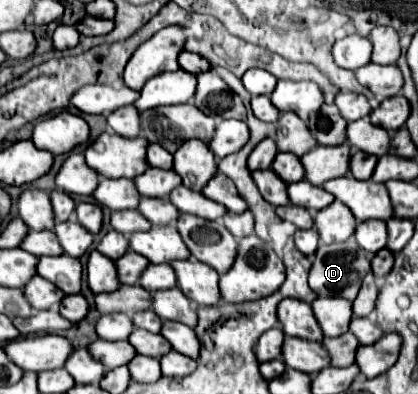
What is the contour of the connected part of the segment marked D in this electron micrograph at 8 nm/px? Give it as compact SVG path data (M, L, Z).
M349 237L343 243L331 243L331 245L319 245L313 255L313 265L309 271L309 287L319 297L343 297L353 301L357 297L357 291L361 287L361 279L371 269L371 255L365 253L357 243L355 237Z

